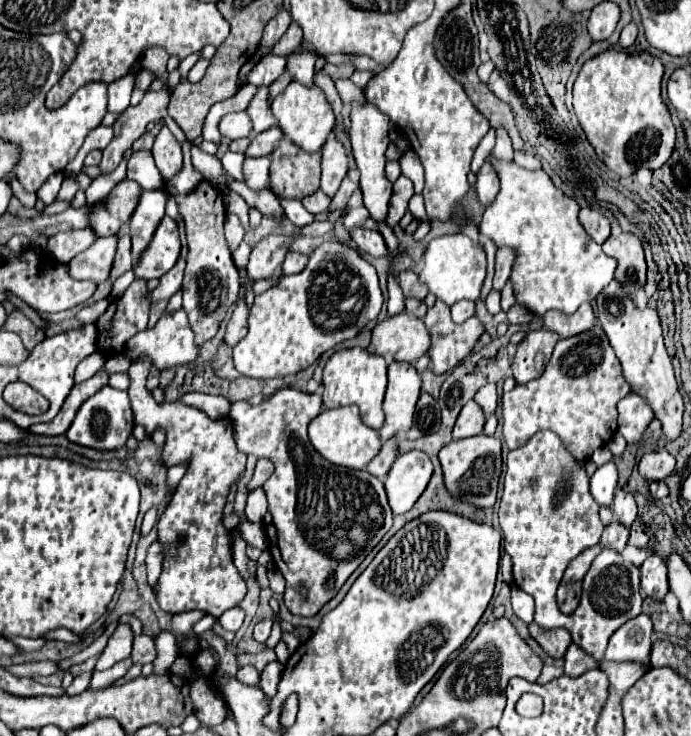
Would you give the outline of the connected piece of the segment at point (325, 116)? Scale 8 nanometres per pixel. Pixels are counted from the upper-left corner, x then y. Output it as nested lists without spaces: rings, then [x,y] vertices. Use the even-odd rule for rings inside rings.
[[[291,81],[287,85],[287,89],[275,97],[273,105],[271,105],[271,111],[277,119],[277,125],[279,129],[283,131],[283,135],[287,139],[291,139],[297,147],[305,149],[307,153],[313,153],[313,151],[319,151],[325,143],[325,125],[329,123],[329,131],[335,127],[335,115],[331,111],[331,105],[327,103],[323,91],[315,85],[315,87],[305,87],[297,81]]]

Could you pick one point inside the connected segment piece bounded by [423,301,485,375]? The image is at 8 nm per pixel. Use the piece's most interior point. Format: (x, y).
(450, 343)

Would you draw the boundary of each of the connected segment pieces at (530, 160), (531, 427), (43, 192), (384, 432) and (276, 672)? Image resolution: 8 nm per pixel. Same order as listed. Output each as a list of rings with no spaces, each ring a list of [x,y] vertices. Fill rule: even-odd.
[[[515,151],[515,163],[521,165],[523,169],[529,169],[529,171],[537,171],[541,169],[541,163],[539,159],[533,155],[533,153],[523,153],[523,151]]]
[[[597,325],[589,333],[561,339],[555,345],[551,361],[539,379],[517,385],[505,393],[503,405],[503,437],[509,449],[523,447],[537,431],[551,429],[561,437],[563,447],[587,461],[595,449],[605,447],[617,429],[615,405],[629,393],[623,381],[621,365],[607,341],[605,331]]]
[[[55,173],[51,175],[43,185],[41,189],[37,191],[37,197],[45,203],[45,205],[51,205],[59,193],[59,187],[61,187],[61,181],[63,181],[63,173]]]
[[[411,363],[389,365],[389,385],[383,401],[385,423],[379,429],[381,441],[407,433],[413,425],[413,409],[421,391],[421,377]]]
[[[273,661],[273,663],[269,663],[269,665],[263,669],[259,687],[261,687],[261,691],[265,693],[267,699],[271,699],[271,697],[275,695],[275,683],[279,683],[281,671],[283,671],[283,665],[281,665],[279,661]]]

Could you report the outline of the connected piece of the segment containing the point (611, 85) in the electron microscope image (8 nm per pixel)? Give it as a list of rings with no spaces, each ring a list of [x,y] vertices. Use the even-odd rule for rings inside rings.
[[[609,49],[581,67],[575,85],[573,85],[573,109],[579,119],[581,129],[587,135],[587,141],[593,145],[597,157],[617,173],[619,177],[631,177],[637,169],[659,169],[667,163],[675,147],[675,127],[671,123],[671,115],[667,105],[661,99],[661,77],[663,65],[651,53],[629,55],[623,51]]]

